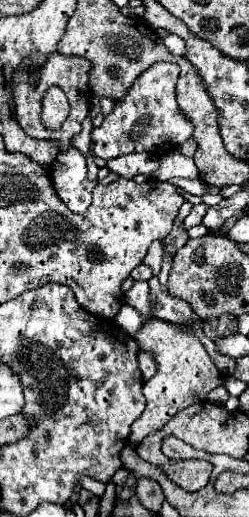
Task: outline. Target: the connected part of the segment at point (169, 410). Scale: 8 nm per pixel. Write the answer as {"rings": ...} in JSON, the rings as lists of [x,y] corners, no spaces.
{"rings":[[[150,319],[136,335],[140,349],[150,351],[156,361],[156,375],[144,383],[144,397],[146,397],[146,409],[144,413],[132,423],[130,443],[138,445],[146,435],[162,429],[166,421],[170,421],[178,411],[200,403],[206,399],[206,395],[216,389],[218,385],[224,385],[226,375],[222,375],[216,365],[212,363],[206,347],[202,341],[184,325],[170,323],[164,319]]]}

